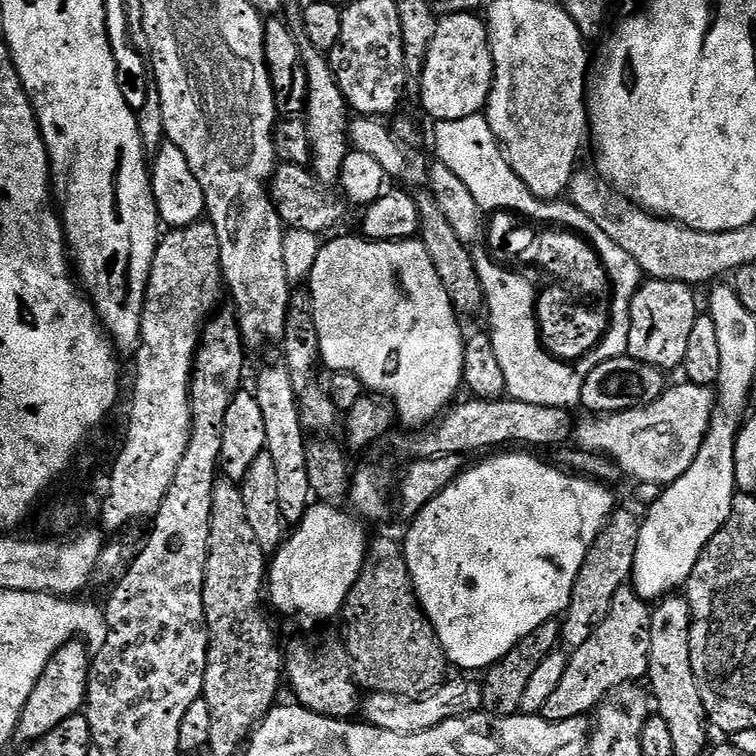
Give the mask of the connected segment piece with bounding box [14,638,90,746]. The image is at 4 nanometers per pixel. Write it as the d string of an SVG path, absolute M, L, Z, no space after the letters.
M83 639L69 640L50 658L46 670L42 670L42 678L30 690L30 698L26 698L26 706L20 715L16 727L15 743L27 746L38 738L50 734L54 726L62 726L66 718L77 715L83 709L88 698L88 669L90 667L90 649Z

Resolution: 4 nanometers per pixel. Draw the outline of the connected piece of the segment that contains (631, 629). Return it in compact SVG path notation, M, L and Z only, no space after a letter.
M631 586L620 588L618 594L614 594L614 602L610 602L606 622L602 622L602 626L590 634L589 640L569 655L566 674L562 674L562 682L558 682L544 707L544 719L562 722L575 716L587 717L610 690L643 681L650 666L651 621L649 601L643 600Z

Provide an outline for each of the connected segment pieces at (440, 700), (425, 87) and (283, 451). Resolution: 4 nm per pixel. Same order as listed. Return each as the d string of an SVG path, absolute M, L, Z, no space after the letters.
M475 679L445 681L432 693L417 698L402 697L398 695L376 692L367 695L361 703L363 719L380 729L391 730L395 733L420 733L424 729L440 725L450 718L468 716L470 713L483 709L482 688L483 685Z
M459 12L443 17L436 25L436 33L430 42L424 69L420 72L420 102L432 115L433 121L457 120L481 115L487 109L488 95L492 93L492 75L495 72L492 61L492 46L488 41L488 26L479 15L471 12Z
M277 362L262 369L256 376L254 395L258 406L262 406L262 418L266 421L266 450L270 458L274 458L274 471L278 477L278 510L282 510L285 525L295 526L306 514L313 495L310 474L306 474L309 441L304 440L306 429L300 420L298 394L290 382L287 367Z

